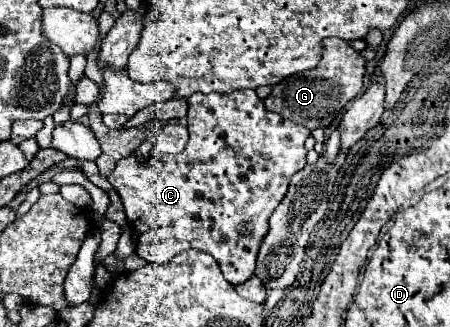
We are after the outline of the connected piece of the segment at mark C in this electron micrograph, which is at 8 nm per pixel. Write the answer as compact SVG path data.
M235 90L231 94L193 94L187 98L187 104L189 104L189 112L187 112L187 128L189 128L189 142L185 146L183 152L179 154L163 154L163 156L150 156L149 160L139 160L129 154L127 158L119 160L115 170L109 174L109 184L119 192L121 200L123 200L123 206L125 206L125 214L127 214L127 220L131 224L131 228L137 232L137 256L141 256L145 262L151 262L151 264L165 264L169 262L175 254L179 254L181 250L187 250L187 248L195 248L195 250L203 250L203 252L209 252L223 276L227 282L231 284L241 284L245 282L249 276L253 276L253 270L255 270L255 258L257 258L257 250L259 250L259 244L261 244L261 238L265 236L265 232L269 230L269 216L273 214L273 210L279 206L279 202L283 200L285 192L287 192L287 186L289 186L289 180L295 172L299 172L303 166L305 166L305 140L311 136L311 130L293 122L293 120L285 120L281 116L277 116L275 112L269 112L263 104L263 100L255 94L255 90Z

